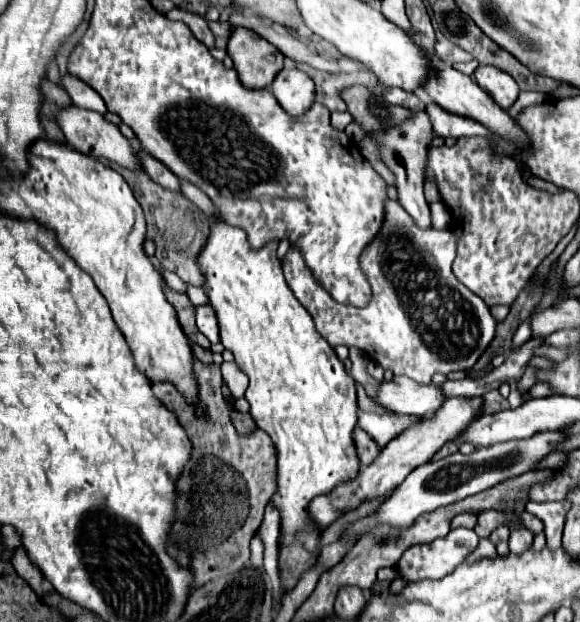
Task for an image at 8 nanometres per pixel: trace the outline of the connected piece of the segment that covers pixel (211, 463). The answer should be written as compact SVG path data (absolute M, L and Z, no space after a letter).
M195 361L195 373L199 381L199 395L201 401L207 407L209 417L201 419L195 417L193 407L189 407L183 401L183 395L173 389L171 383L155 383L153 393L159 401L167 405L169 411L173 411L179 419L179 423L189 433L189 439L193 443L193 455L187 463L185 471L181 473L177 481L177 515L173 529L169 533L169 553L175 557L183 567L191 567L195 571L195 583L193 587L201 587L207 581L221 577L223 573L235 573L249 561L249 541L257 533L257 527L261 525L265 505L269 503L271 495L275 493L275 449L271 449L271 439L263 429L255 429L253 433L239 435L229 419L227 403L221 395L221 371L219 365L203 365L201 361Z

